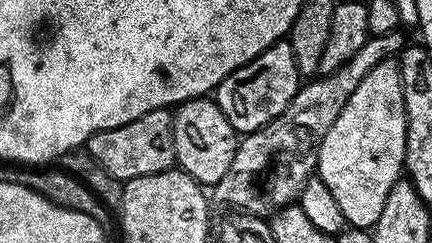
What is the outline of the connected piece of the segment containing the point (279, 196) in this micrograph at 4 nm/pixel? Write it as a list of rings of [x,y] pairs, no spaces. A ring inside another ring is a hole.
[[[396,29],[387,34],[373,35],[368,45],[360,48],[360,52],[356,52],[356,56],[336,72],[303,81],[292,104],[288,104],[276,120],[239,141],[228,172],[224,172],[218,185],[213,187],[213,197],[235,206],[235,211],[255,216],[273,216],[279,210],[295,205],[301,199],[302,189],[308,180],[315,177],[320,144],[324,144],[328,128],[336,124],[336,116],[344,112],[344,104],[348,104],[360,80],[364,80],[376,64],[403,53],[401,50],[406,46],[406,38],[402,33],[401,29]]]

